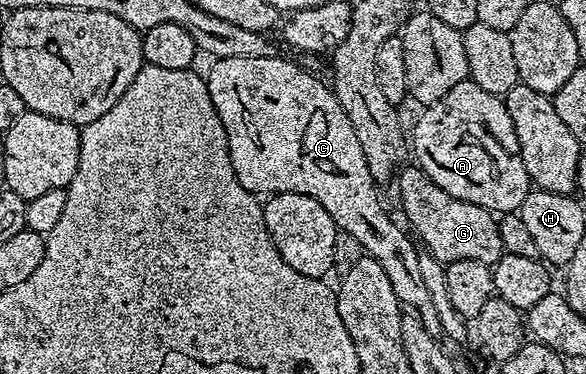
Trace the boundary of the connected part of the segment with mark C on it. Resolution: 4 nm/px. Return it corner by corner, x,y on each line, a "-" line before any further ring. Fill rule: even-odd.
283,56
249,58
247,62
243,58
217,58
211,63
208,74
206,73
210,100
214,100
214,112
218,112
222,128
226,128
230,164
234,164
234,176
238,176
238,184
257,196
294,192
318,200
318,204
322,204
322,208
330,212
330,220
334,220
337,230
350,232
350,236
354,236
358,244
362,244
365,255
382,264
401,307
408,309
409,306
412,309
409,311
420,319
422,328
426,328
430,336
443,339
442,323
438,321
434,300
430,300
430,292
418,265
421,251
417,243
410,237
407,229
399,230
395,220
384,211
380,194
376,191
379,190
378,183
370,176
370,168
366,168
362,144
358,144
358,136
354,136
354,128
346,112
342,112
342,104
338,104
335,94
325,83
323,86
312,75
311,69
305,68
299,61
296,62
-
243,66
252,69
248,74
248,82
228,82
228,70
240,70

